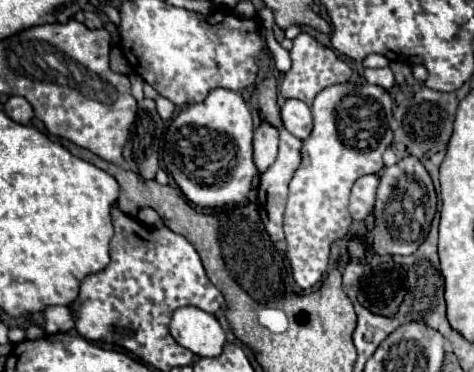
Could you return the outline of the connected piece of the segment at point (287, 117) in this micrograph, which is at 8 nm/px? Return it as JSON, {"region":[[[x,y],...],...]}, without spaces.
{"region":[[[287,100],[281,107],[281,119],[283,126],[297,136],[299,140],[305,140],[311,134],[313,128],[313,118],[311,110],[305,102],[301,100]]]}

